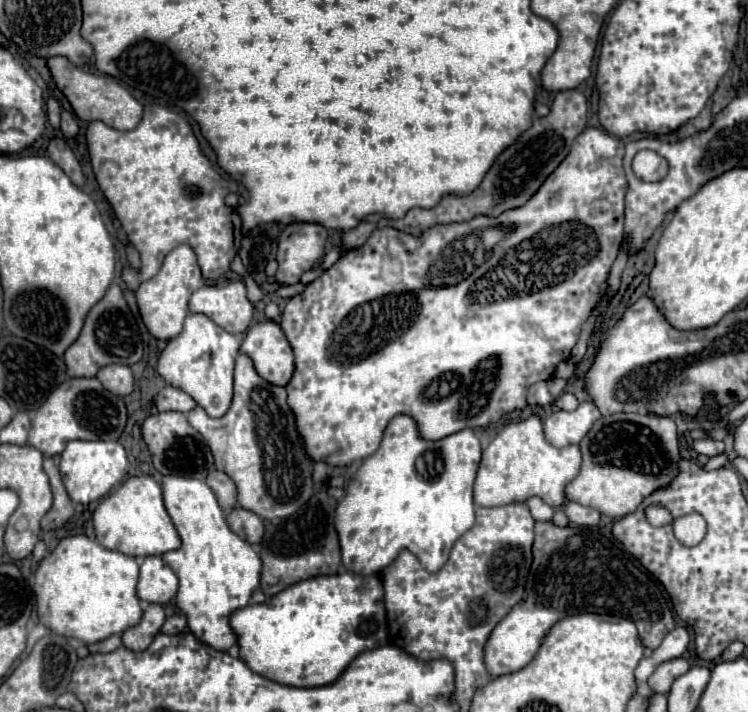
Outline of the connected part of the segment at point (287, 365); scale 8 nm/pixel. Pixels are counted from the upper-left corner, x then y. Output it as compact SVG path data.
M264 321L254 325L244 341L242 351L254 361L256 371L274 385L286 385L294 373L294 353L292 347L274 321Z

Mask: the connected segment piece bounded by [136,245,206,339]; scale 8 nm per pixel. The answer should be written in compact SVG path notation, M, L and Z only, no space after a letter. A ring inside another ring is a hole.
M178 245L166 255L166 261L160 269L160 273L148 281L142 281L136 289L136 301L142 315L144 325L156 339L172 339L182 333L184 319L188 315L188 299L190 295L204 287L206 281L202 277L202 271L196 261L196 253L190 245Z

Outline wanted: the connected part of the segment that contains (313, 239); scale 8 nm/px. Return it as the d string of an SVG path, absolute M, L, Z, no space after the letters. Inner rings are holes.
M290 223L278 239L278 285L298 283L302 273L312 269L324 257L328 231L318 223Z

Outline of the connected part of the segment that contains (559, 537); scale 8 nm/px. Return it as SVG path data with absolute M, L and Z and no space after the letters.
M538 521L534 539L534 561L526 581L524 601L498 623L486 643L486 667L492 677L508 675L526 667L538 653L552 625L578 613L610 613L634 621L642 645L656 649L674 625L672 611L660 583L626 553L620 545L586 527L558 527Z

